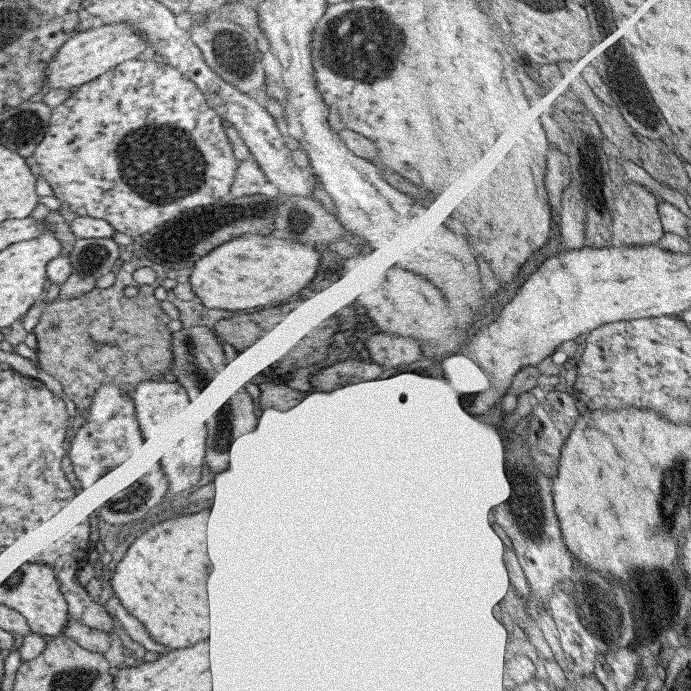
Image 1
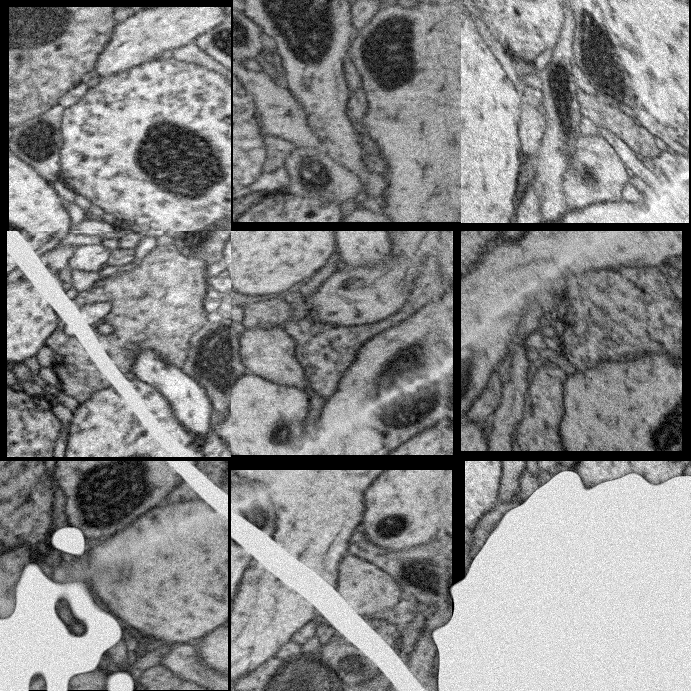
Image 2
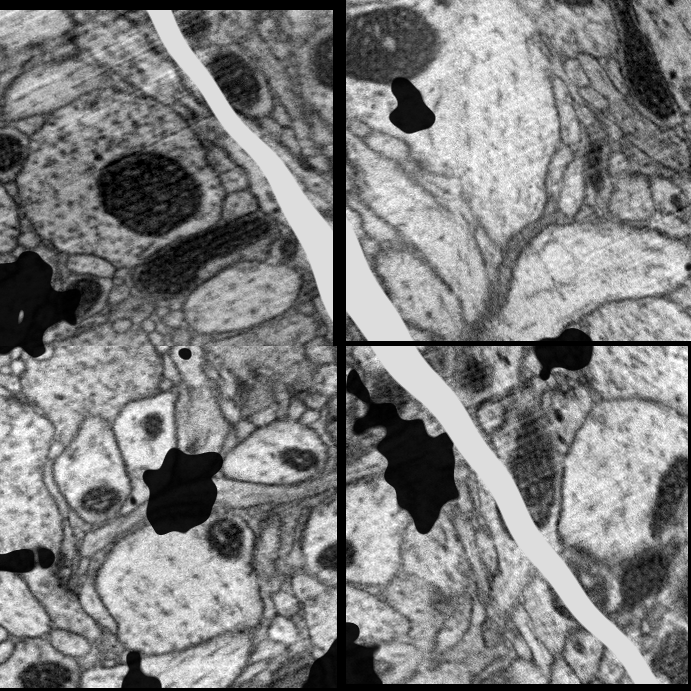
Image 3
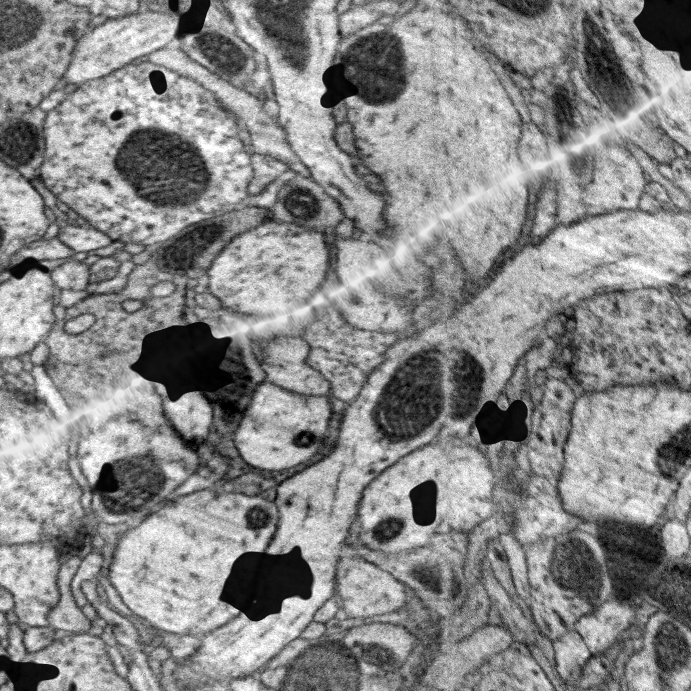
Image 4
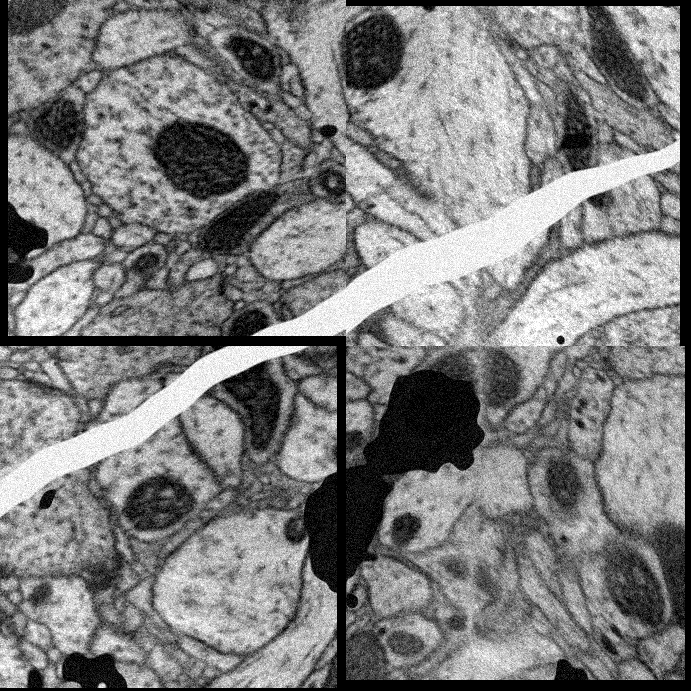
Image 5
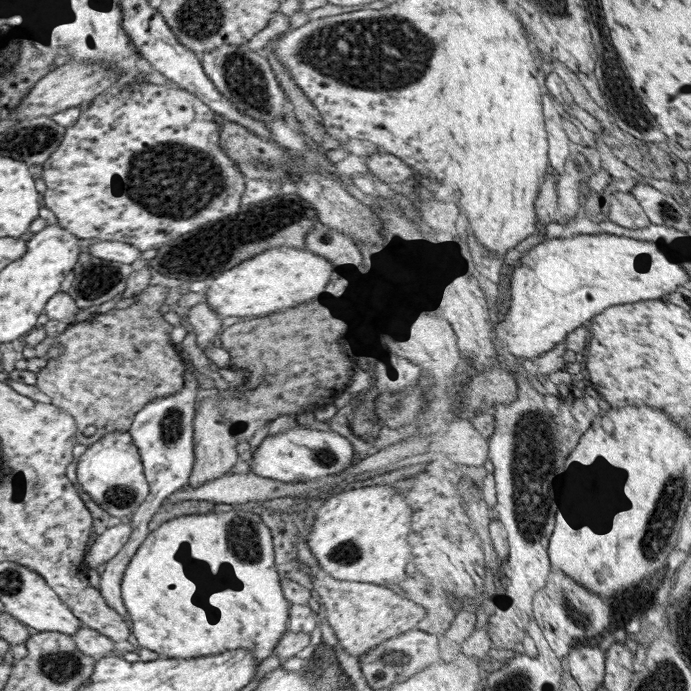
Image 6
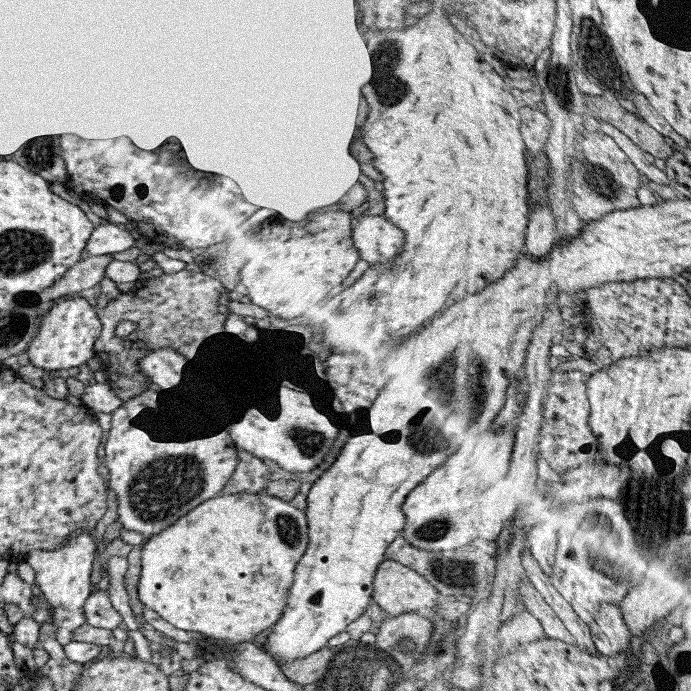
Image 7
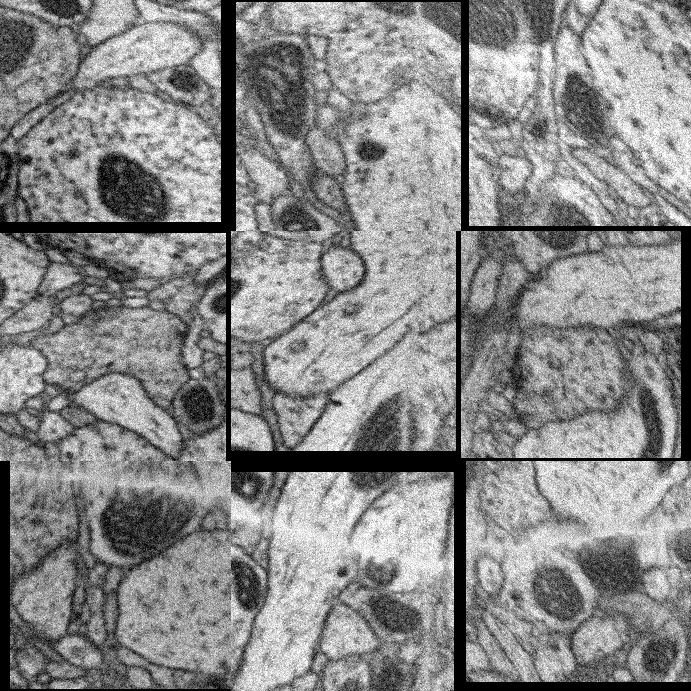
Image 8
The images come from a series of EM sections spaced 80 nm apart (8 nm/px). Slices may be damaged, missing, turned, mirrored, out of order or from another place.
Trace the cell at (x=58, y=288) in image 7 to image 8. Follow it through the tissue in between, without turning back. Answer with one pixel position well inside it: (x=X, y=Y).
(x=33, y=315)

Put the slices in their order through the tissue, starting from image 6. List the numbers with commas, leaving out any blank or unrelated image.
6, 3, 1, 5, 4, 2, 7, 8

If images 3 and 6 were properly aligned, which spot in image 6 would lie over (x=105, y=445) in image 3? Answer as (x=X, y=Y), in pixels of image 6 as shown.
(x=127, y=440)

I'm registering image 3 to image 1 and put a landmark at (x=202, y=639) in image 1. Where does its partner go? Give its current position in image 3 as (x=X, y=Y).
(x=187, y=640)

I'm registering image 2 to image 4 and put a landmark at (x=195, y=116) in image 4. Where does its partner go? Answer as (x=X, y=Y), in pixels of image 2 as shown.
(x=213, y=115)

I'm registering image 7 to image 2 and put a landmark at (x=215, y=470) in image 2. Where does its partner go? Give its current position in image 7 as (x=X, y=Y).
(x=248, y=476)

